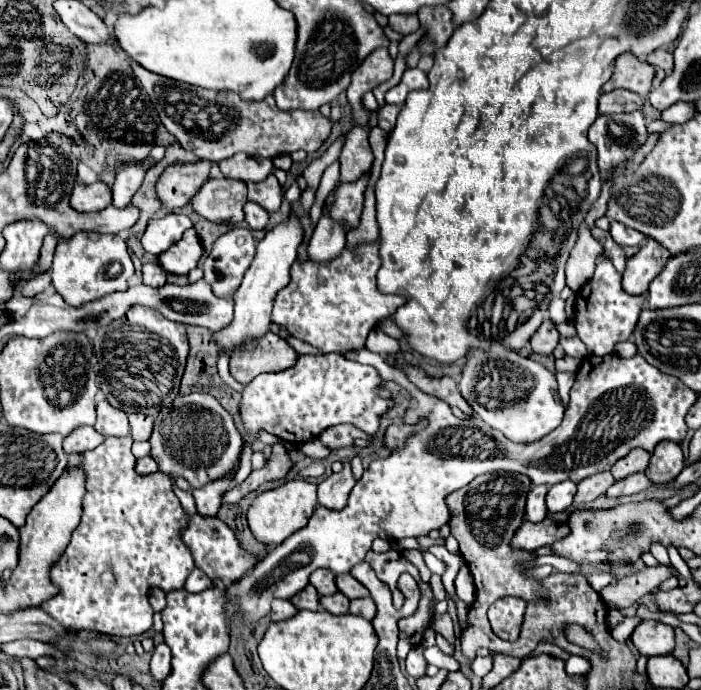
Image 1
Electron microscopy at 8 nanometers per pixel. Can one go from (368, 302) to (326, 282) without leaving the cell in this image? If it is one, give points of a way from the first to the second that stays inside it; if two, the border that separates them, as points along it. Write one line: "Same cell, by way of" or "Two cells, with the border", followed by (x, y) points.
Same cell, by way of (347, 291)

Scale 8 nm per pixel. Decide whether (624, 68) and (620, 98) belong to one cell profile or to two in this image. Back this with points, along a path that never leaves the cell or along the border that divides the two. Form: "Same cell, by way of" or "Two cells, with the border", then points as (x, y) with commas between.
Two cells, with the border (602, 92), (614, 91), (615, 89), (620, 88), (628, 89), (629, 91), (633, 91), (633, 93), (637, 93), (637, 95), (640, 95), (645, 100)

